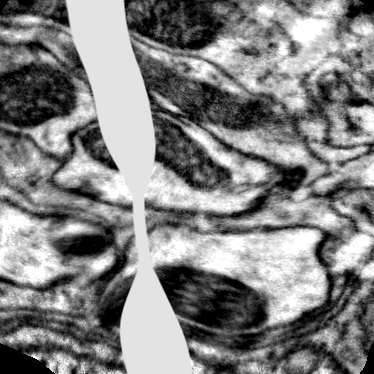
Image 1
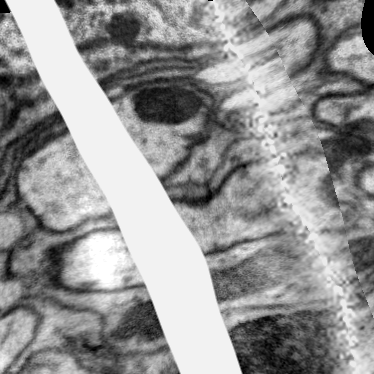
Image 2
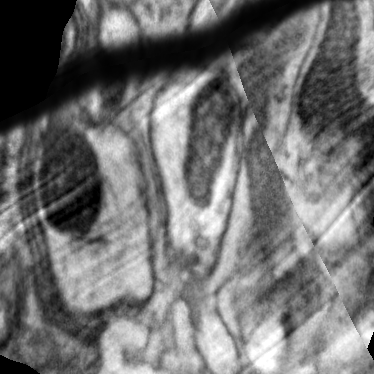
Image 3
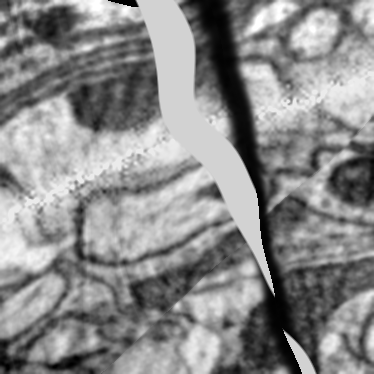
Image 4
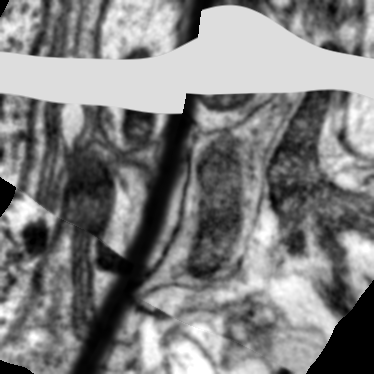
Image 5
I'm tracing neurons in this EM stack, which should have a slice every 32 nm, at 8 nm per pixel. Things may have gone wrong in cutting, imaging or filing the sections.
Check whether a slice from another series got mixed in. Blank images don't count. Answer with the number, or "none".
none

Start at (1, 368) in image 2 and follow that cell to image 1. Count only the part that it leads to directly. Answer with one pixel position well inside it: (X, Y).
(368, 170)

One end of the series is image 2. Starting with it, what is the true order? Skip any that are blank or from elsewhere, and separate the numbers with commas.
2, 4, 5, 3, 1

